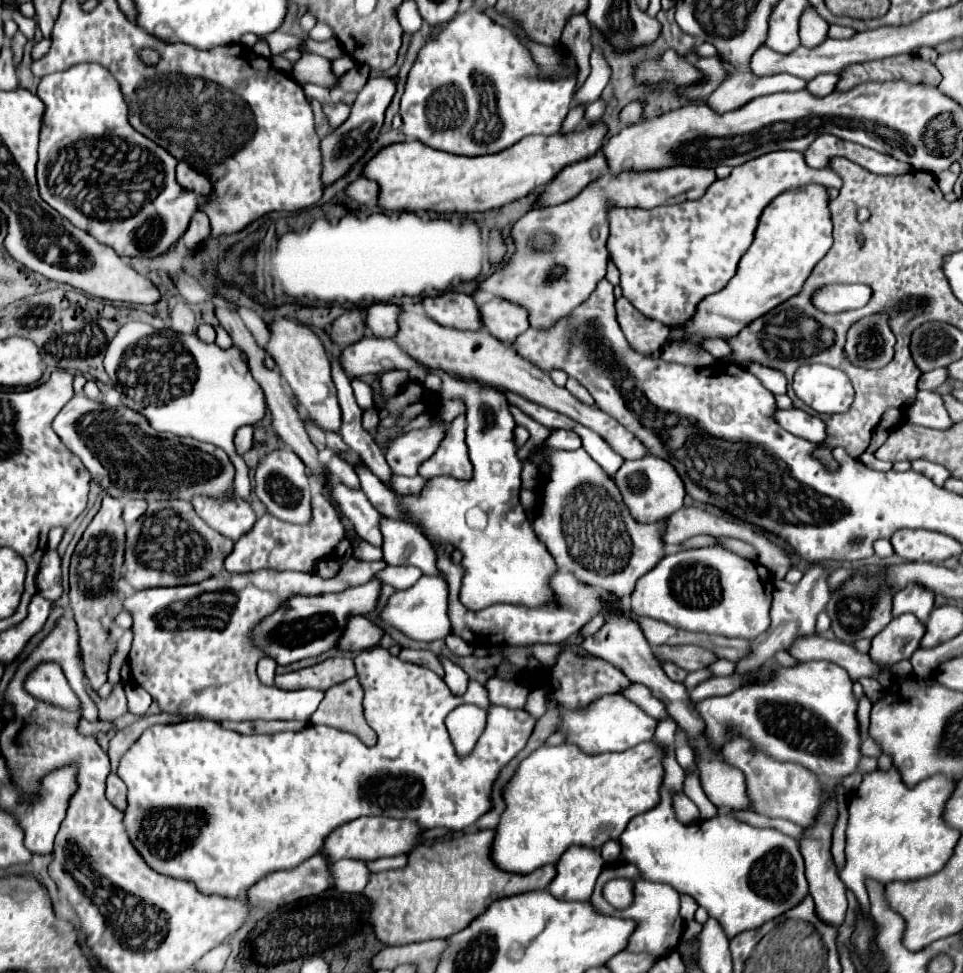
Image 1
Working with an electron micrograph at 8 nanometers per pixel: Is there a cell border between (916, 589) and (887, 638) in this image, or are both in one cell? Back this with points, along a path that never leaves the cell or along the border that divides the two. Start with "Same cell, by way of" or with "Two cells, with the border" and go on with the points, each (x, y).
Two cells, with the border (894, 617), (901, 616), (901, 614), (911, 613), (914, 614), (919, 620), (921, 620), (921, 622), (926, 623)

